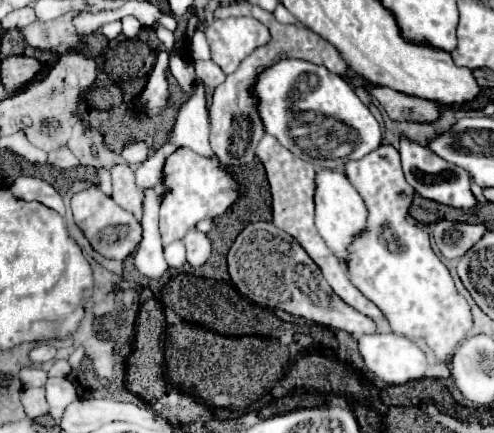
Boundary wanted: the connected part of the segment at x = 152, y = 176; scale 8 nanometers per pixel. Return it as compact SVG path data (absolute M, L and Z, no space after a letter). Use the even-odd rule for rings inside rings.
M166 147L150 151L146 161L142 165L138 165L138 169L136 169L136 183L138 183L140 189L158 185L162 181L162 163L164 163L164 159L166 159L166 155L170 151L172 149L166 149Z

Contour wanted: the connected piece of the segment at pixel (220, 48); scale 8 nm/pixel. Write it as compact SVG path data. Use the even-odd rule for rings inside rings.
M254 17L216 19L204 33L210 43L212 61L224 73L234 73L244 57L270 41L268 27Z

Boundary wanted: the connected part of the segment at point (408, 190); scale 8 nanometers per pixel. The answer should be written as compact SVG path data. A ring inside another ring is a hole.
M380 145L370 155L350 161L344 165L346 175L350 183L356 187L356 191L364 197L368 207L368 229L366 235L360 235L350 245L350 267L348 277L354 283L354 287L366 295L388 319L394 333L404 337L422 337L426 345L432 349L432 353L448 367L452 369L452 355L458 349L458 345L466 339L466 335L472 329L472 311L468 301L458 293L454 279L446 265L436 257L436 253L430 247L428 233L420 227L412 225L408 217L408 207L412 201L412 187L406 183L402 167L400 167L400 155L392 145Z

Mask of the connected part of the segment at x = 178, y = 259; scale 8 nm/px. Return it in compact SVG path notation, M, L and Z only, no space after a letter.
M174 241L164 249L164 257L172 269L180 269L186 263L186 249L182 241Z

